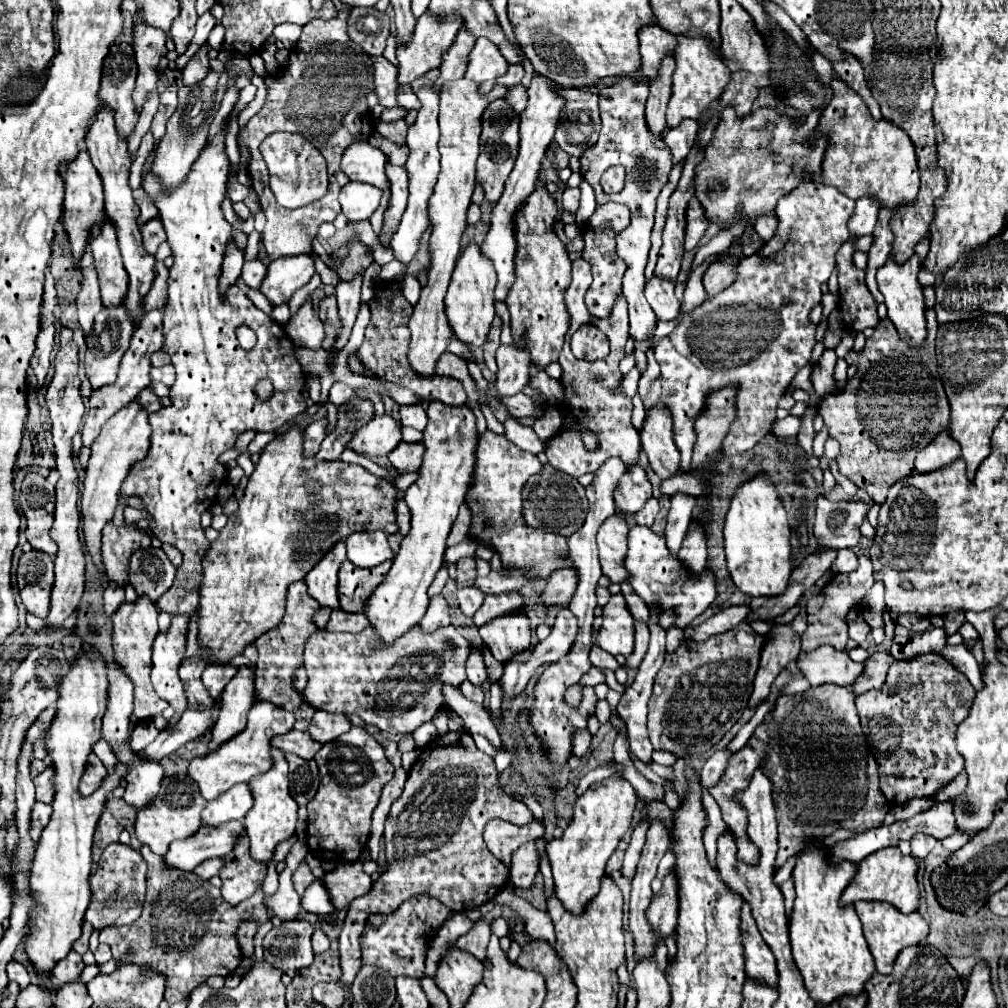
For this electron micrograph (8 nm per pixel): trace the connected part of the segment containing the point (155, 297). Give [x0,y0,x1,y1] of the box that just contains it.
[143,263,167,311]

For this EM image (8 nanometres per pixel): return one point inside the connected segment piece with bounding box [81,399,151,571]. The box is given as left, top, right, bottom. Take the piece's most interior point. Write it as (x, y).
(124, 440)

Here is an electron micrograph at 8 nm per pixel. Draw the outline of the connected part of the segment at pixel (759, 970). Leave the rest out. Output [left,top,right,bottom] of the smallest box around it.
[739,903,777,987]

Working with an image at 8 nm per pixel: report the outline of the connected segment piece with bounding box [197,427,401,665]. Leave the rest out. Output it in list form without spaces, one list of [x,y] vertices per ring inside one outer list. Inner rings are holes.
[[[291,429],[289,433],[285,435],[279,435],[275,437],[263,451],[261,451],[261,459],[259,463],[255,465],[255,471],[253,475],[249,477],[249,485],[245,489],[245,497],[239,501],[239,509],[237,513],[233,513],[229,517],[229,523],[219,531],[219,537],[215,539],[215,543],[211,543],[209,551],[207,551],[207,557],[203,557],[203,579],[199,583],[199,595],[201,595],[201,601],[199,601],[199,621],[197,621],[197,627],[199,627],[199,633],[197,633],[197,639],[199,639],[199,647],[201,647],[201,653],[199,653],[199,659],[205,661],[205,665],[229,665],[233,661],[235,655],[241,655],[243,649],[247,645],[251,645],[259,635],[271,631],[277,627],[277,623],[281,621],[283,613],[285,613],[285,593],[287,593],[287,587],[289,583],[293,581],[301,581],[307,571],[311,571],[311,567],[315,567],[315,563],[319,563],[319,559],[323,559],[323,555],[327,555],[327,551],[331,551],[331,547],[335,547],[337,541],[341,539],[347,539],[351,533],[355,531],[373,531],[373,529],[381,529],[385,533],[397,533],[397,523],[395,523],[395,499],[401,497],[401,493],[395,489],[395,485],[387,479],[379,479],[375,475],[371,475],[367,469],[359,467],[359,465],[349,465],[349,463],[343,463],[343,461],[317,461],[315,457],[309,457],[305,459],[303,455],[303,431],[301,429]],[[329,477],[333,477],[333,499],[329,499]]]

